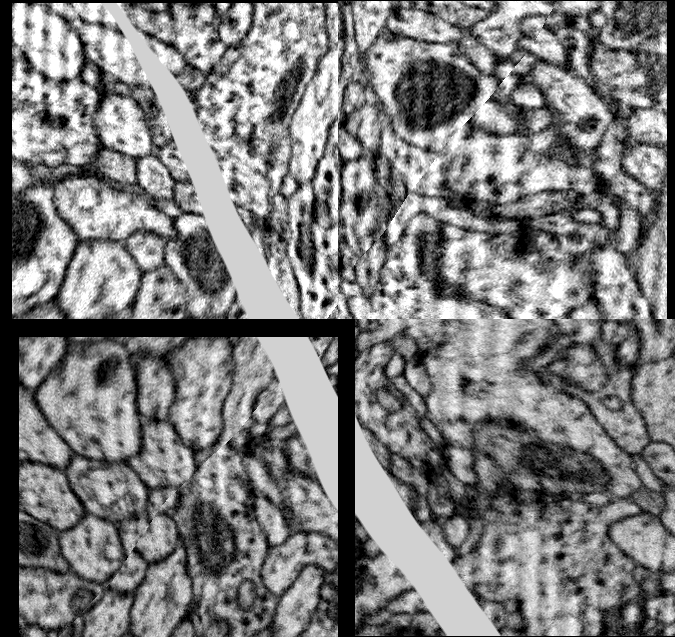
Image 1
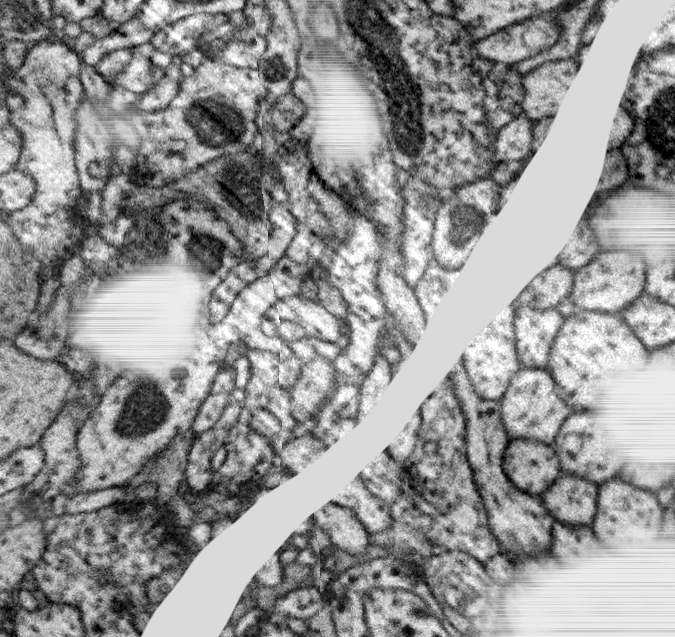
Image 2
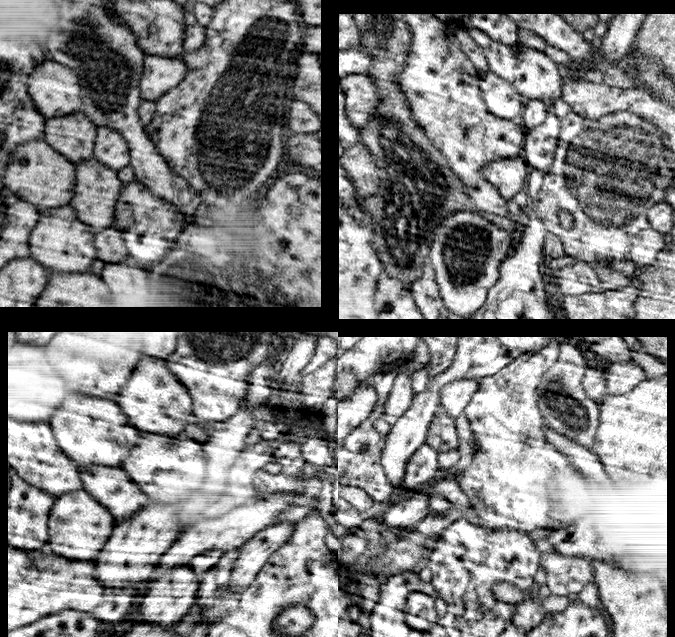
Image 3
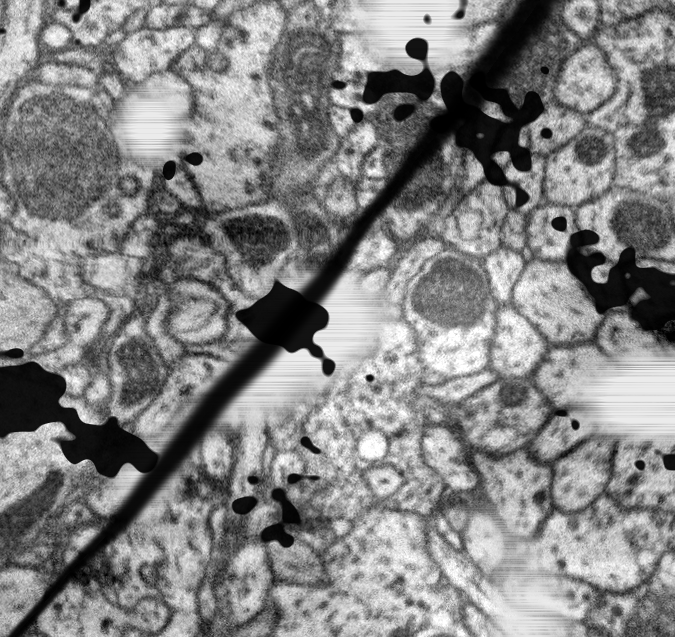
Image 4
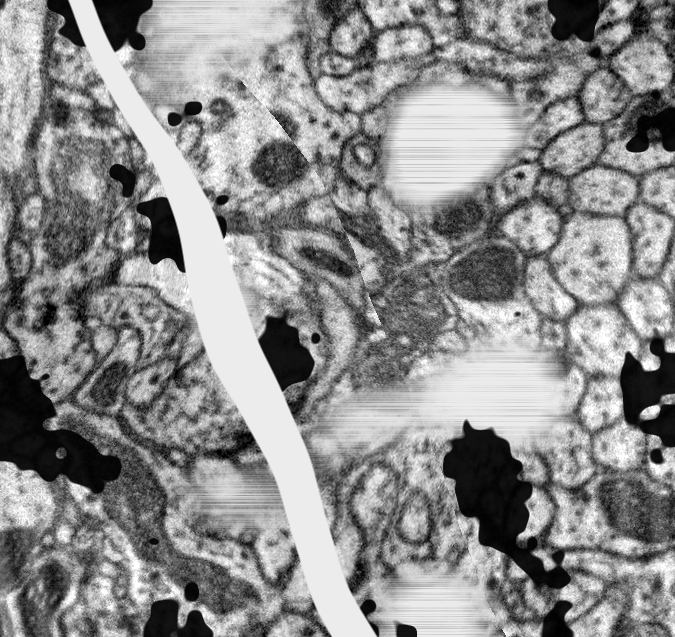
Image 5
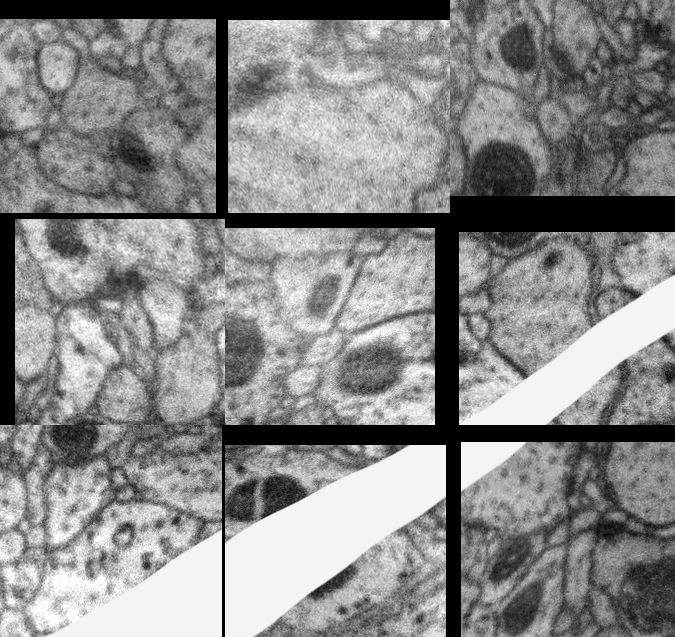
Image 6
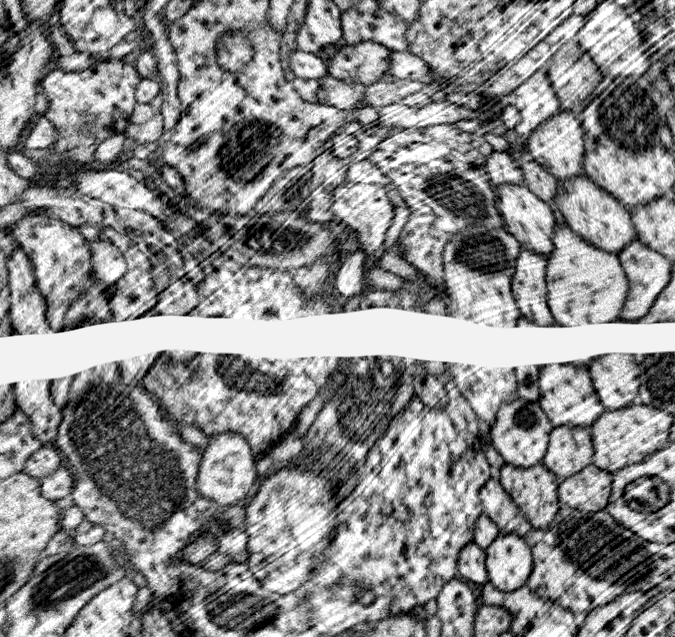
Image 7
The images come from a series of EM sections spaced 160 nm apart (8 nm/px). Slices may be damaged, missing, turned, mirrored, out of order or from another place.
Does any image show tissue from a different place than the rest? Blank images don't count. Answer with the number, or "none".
6

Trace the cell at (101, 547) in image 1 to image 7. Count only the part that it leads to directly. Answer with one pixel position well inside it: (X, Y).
(588, 490)

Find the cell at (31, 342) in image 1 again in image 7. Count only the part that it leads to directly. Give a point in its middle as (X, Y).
(649, 274)

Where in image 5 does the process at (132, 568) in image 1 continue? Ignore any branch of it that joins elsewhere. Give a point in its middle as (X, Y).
(605, 401)

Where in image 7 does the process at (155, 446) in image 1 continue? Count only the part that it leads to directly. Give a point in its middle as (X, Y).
(531, 295)

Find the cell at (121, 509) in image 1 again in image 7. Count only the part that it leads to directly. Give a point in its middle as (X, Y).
(566, 396)

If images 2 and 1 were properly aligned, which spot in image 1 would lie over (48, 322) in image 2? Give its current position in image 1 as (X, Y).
(657, 319)

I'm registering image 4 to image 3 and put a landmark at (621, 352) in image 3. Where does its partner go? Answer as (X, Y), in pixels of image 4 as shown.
(65, 341)

